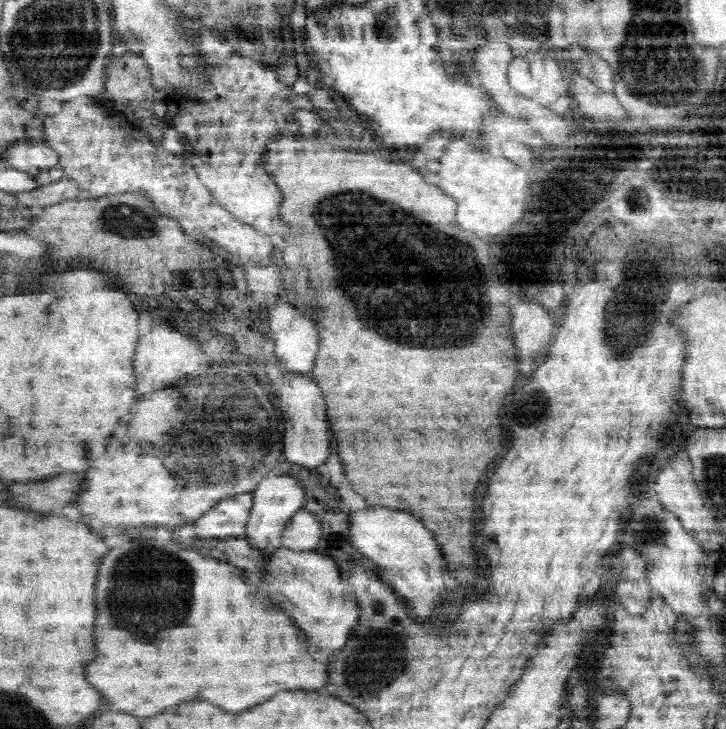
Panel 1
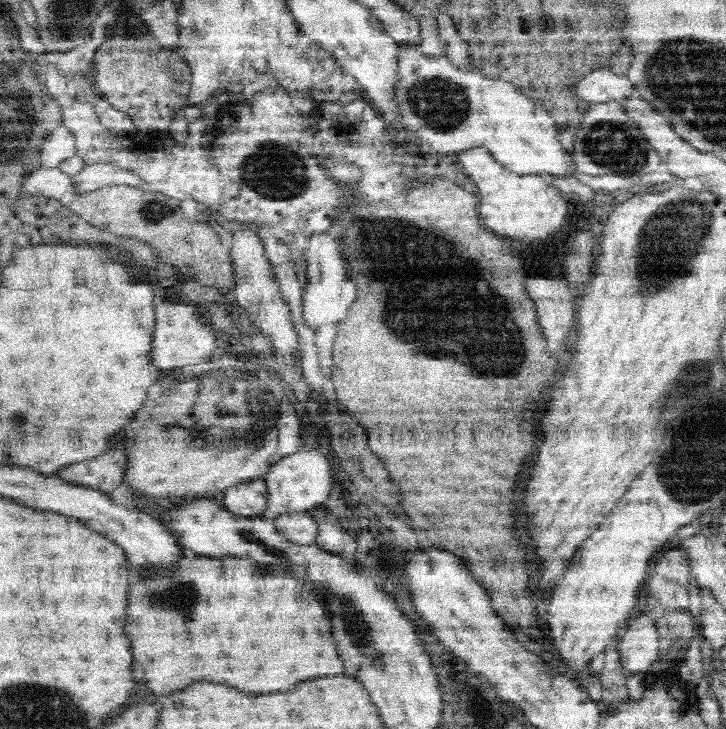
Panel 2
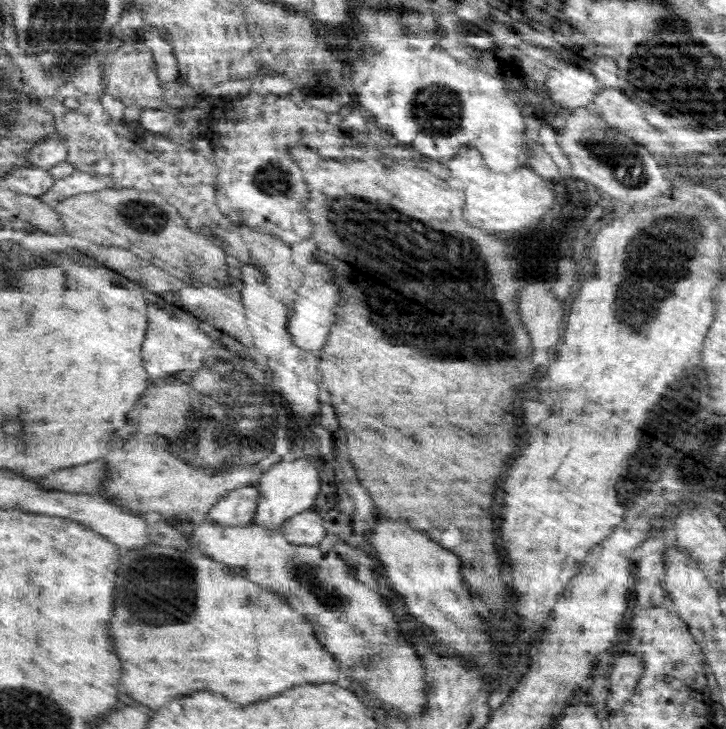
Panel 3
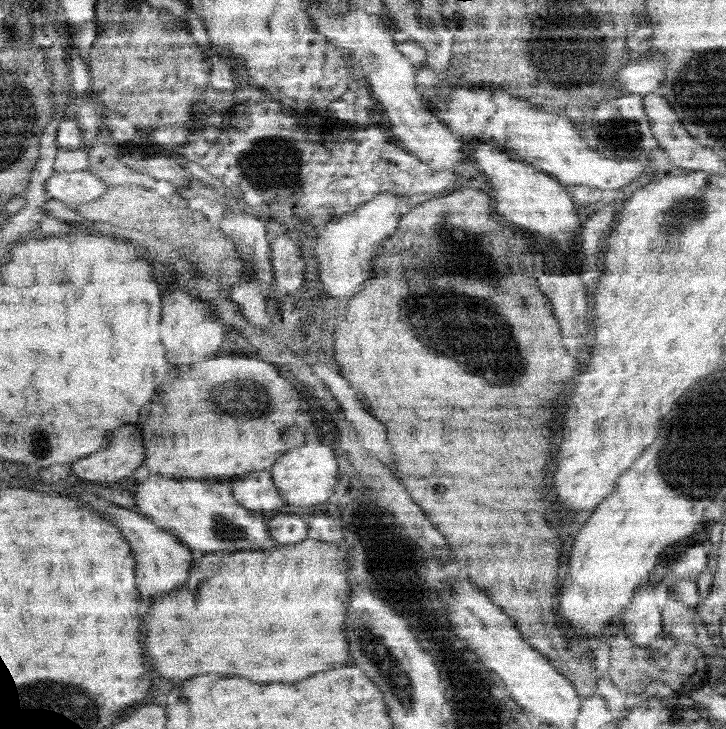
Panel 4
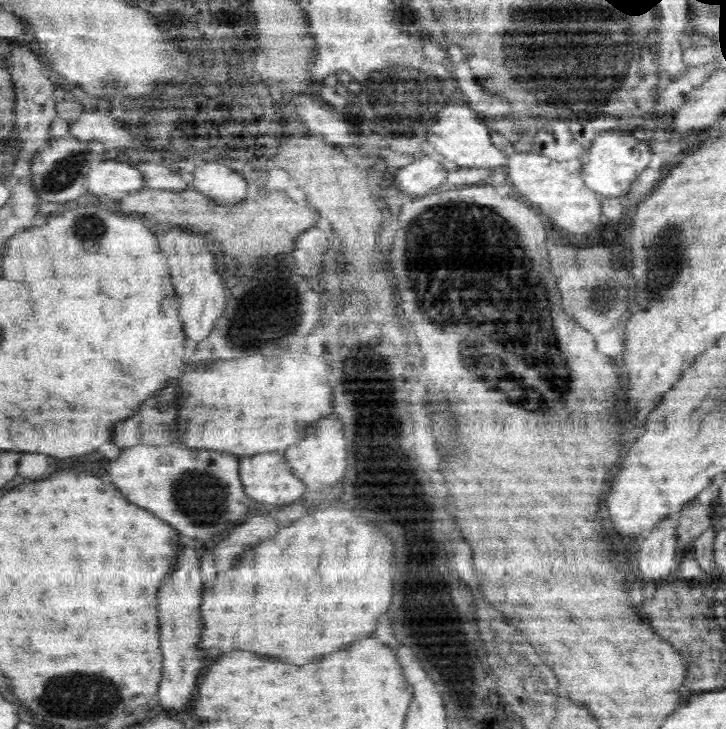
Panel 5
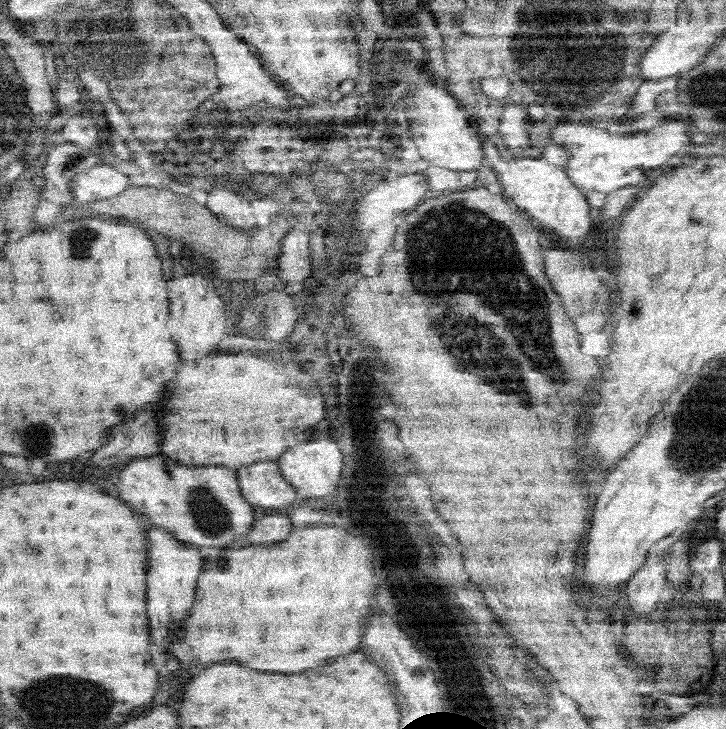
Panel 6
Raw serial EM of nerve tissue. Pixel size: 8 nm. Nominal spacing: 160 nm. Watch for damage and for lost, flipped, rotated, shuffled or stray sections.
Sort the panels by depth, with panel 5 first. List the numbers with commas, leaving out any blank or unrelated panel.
5, 6, 4, 2, 3, 1

